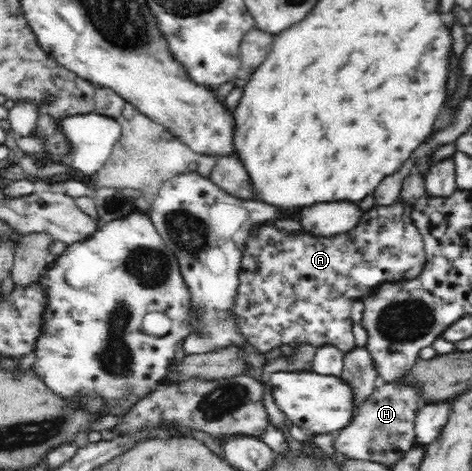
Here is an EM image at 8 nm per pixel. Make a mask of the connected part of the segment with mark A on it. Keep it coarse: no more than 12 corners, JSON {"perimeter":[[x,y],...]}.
{"perimeter":[[411,208],[251,233],[233,311],[261,353],[356,348],[351,308],[427,264]]}

